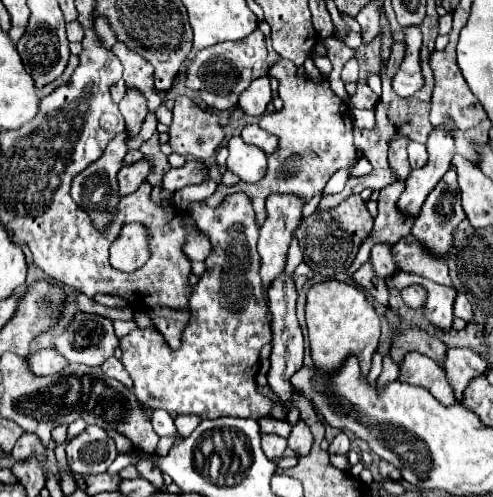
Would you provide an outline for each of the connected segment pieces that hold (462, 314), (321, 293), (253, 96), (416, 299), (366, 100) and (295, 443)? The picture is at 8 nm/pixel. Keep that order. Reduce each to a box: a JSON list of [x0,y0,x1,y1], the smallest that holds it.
[[454,293,472,321],[306,281,380,375],[238,75,272,117],[402,285,426,307],[350,83,378,109],[288,421,314,457]]

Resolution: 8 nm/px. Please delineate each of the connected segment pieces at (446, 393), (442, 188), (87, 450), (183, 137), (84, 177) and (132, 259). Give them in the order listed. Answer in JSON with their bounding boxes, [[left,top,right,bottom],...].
[[398,353,456,405],[412,167,466,257],[66,425,118,475],[168,95,226,161],[72,129,128,231],[110,225,150,271]]

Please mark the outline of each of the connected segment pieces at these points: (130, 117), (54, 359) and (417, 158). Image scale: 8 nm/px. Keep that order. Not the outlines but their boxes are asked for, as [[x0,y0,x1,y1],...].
[[120,87,148,135],[28,349,68,375],[408,141,428,169]]

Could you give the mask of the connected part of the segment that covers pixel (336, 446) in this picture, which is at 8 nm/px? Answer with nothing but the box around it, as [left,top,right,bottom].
[330,433,350,453]

